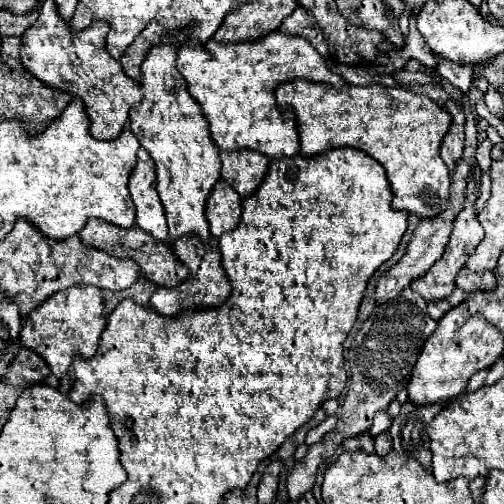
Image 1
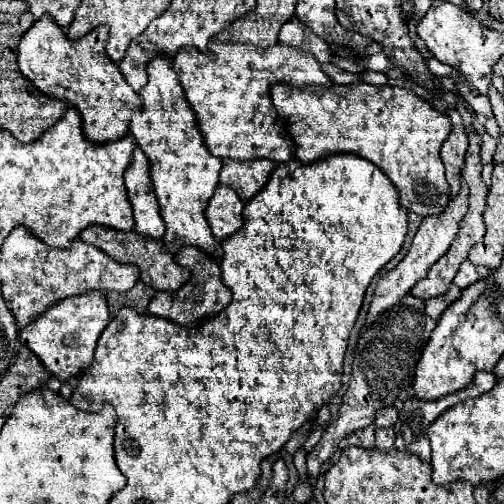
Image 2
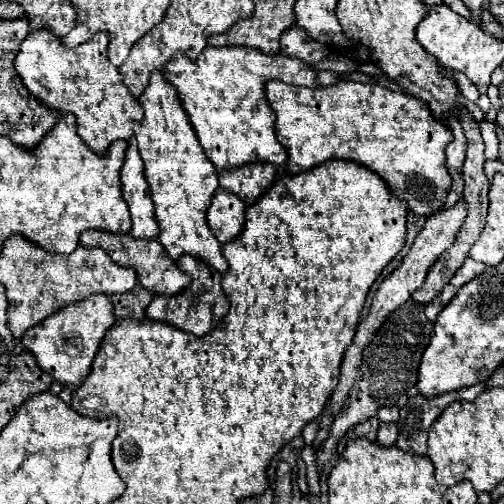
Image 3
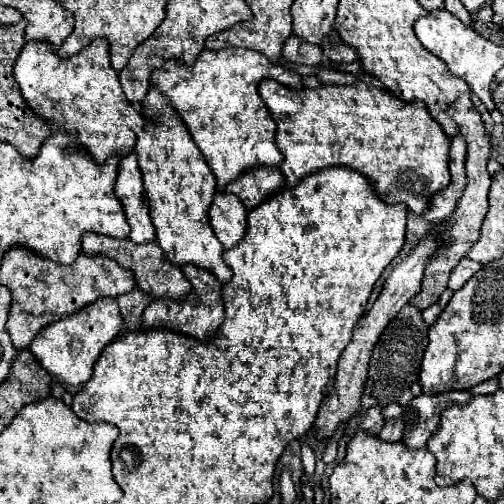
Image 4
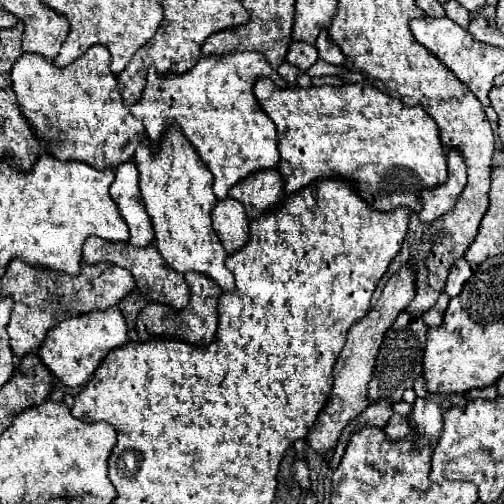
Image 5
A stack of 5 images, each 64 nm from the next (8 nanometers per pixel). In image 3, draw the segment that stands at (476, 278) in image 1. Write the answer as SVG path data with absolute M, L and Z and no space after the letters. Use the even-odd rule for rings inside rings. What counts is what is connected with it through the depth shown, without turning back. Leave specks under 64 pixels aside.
M466 258L464 260L464 264L456 270L456 274L452 276L452 280L450 280L450 284L454 286L454 288L460 288L460 286L464 286L466 282L470 282L474 276L480 276L482 272L484 272L484 264L482 262L476 262L476 260L472 260L472 258Z

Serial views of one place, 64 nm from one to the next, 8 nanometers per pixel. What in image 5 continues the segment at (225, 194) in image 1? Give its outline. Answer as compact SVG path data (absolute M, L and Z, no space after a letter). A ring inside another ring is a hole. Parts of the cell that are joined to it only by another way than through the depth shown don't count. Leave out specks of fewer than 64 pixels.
M226 198L216 204L212 210L212 226L228 254L234 254L248 242L250 220L244 206L234 198Z

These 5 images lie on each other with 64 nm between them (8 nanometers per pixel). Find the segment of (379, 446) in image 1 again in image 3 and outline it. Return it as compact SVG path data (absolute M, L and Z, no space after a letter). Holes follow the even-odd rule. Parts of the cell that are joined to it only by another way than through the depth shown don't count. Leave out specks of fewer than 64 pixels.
M382 422L378 428L378 442L382 446L392 446L398 438L398 426L394 422Z

